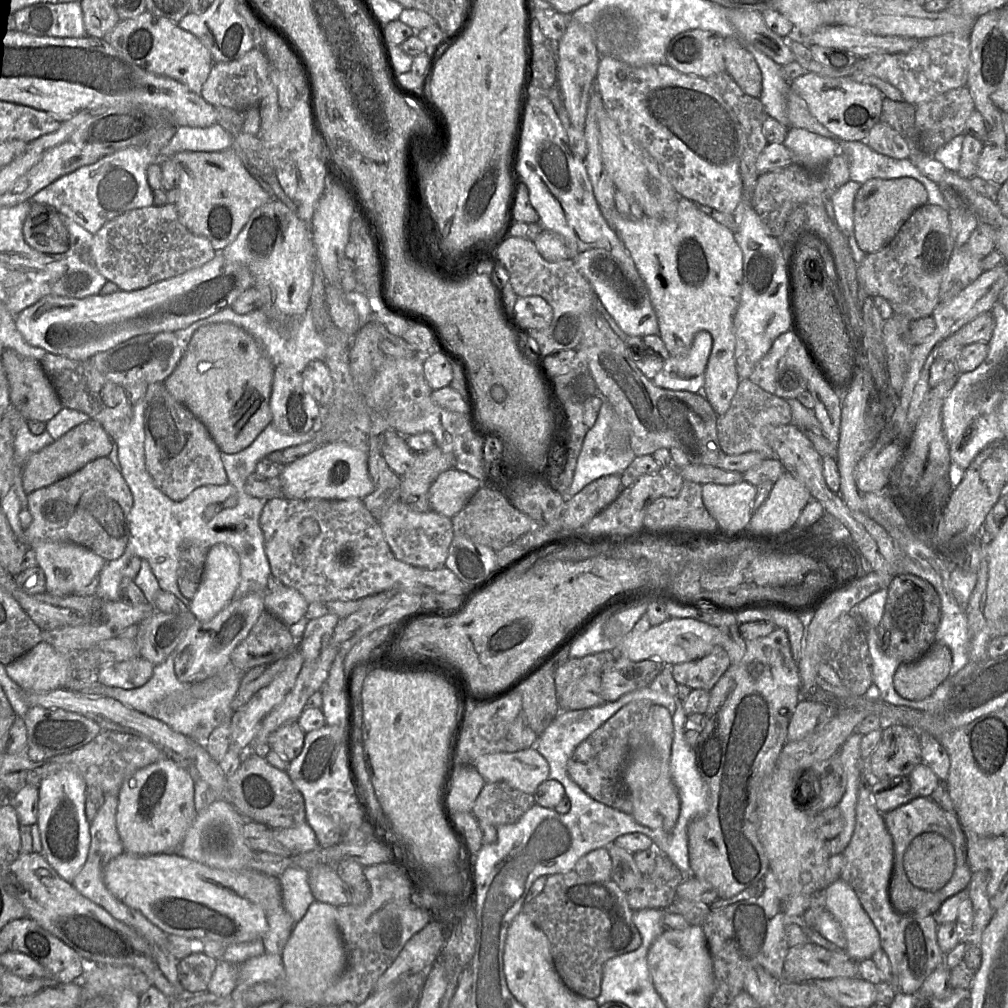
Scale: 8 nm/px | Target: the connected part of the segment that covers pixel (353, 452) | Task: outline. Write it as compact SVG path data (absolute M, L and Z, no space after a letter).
M343 441L324 444L301 459L285 465L279 478L283 497L289 499L363 499L374 490L368 469L368 451Z

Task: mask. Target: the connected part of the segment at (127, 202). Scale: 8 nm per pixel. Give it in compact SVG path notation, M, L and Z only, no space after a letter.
M174 128L154 134L144 145L129 146L104 156L93 164L80 167L66 174L41 190L37 191L32 202L45 204L56 210L59 215L67 216L70 220L83 227L86 231L95 234L106 222L123 214L126 211L149 207L153 205L153 191L147 182L147 167L160 161L160 151L175 134Z

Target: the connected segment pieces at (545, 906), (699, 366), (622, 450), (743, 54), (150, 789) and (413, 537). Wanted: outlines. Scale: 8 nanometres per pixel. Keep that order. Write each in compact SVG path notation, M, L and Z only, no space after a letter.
M574 870L549 875L543 891L529 903L524 903L522 912L547 936L556 970L568 989L587 998L597 999L600 995L603 965L607 960L632 952L641 945L641 935L632 920L633 910L627 893L612 878L605 882L591 882Z
M706 330L699 331L688 354L679 357L670 355L653 383L663 389L701 393L712 344L711 334Z
M604 398L602 400L603 403L596 423L588 430L585 436L581 452L577 459L572 483L566 494L561 494L565 498L572 498L588 484L601 477L616 474L622 475L636 457L631 448L628 426L616 414L609 402Z
M735 37L725 38L724 61L726 71L741 89L759 98L762 90L761 70L753 55Z
M163 758L126 778L118 794L117 829L124 850L132 855L177 854L186 832L198 815L195 807L195 783L191 774L172 758Z
M397 501L382 516L379 524L387 544L398 560L428 570L444 567L454 537L451 518L433 510L416 512L403 502Z

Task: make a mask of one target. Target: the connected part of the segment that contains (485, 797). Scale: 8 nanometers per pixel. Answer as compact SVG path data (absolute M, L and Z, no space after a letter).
M486 782L472 808L472 813L478 821L488 822L497 828L516 823L534 804L531 794L512 788L504 782Z

